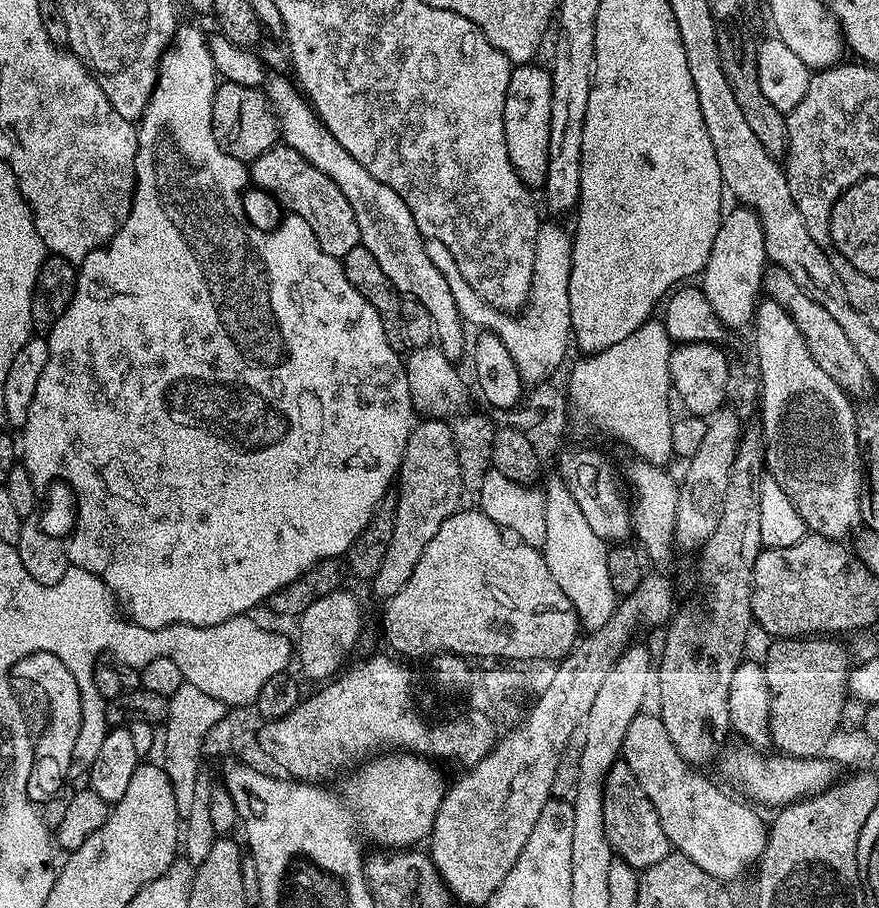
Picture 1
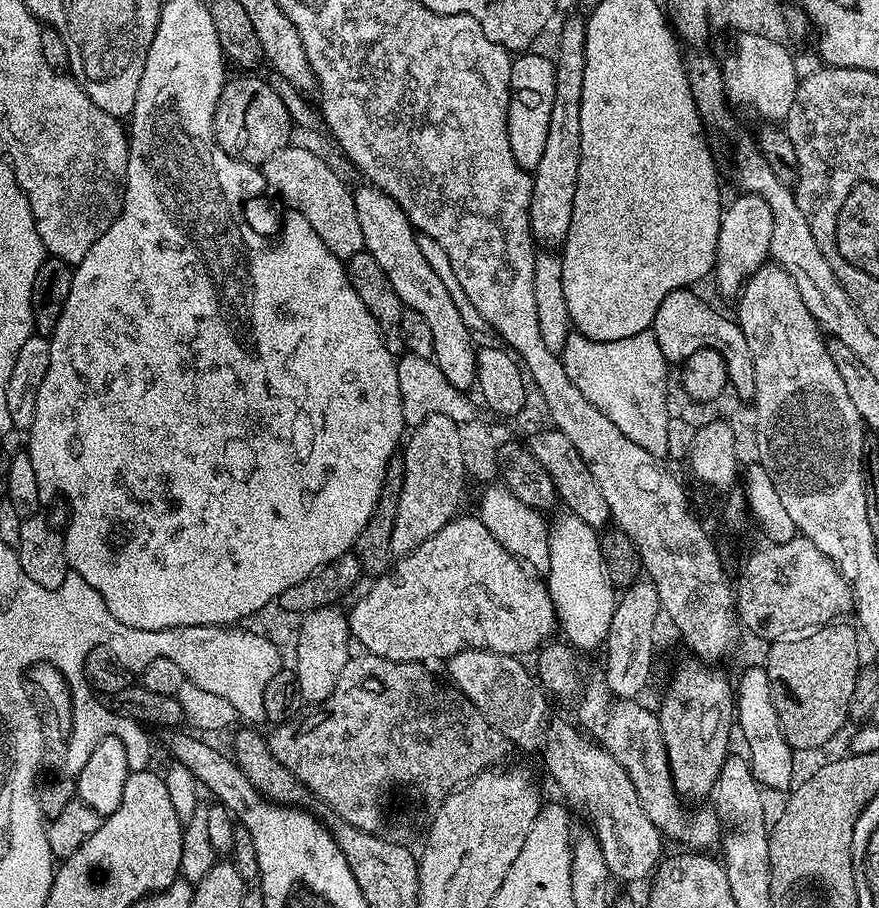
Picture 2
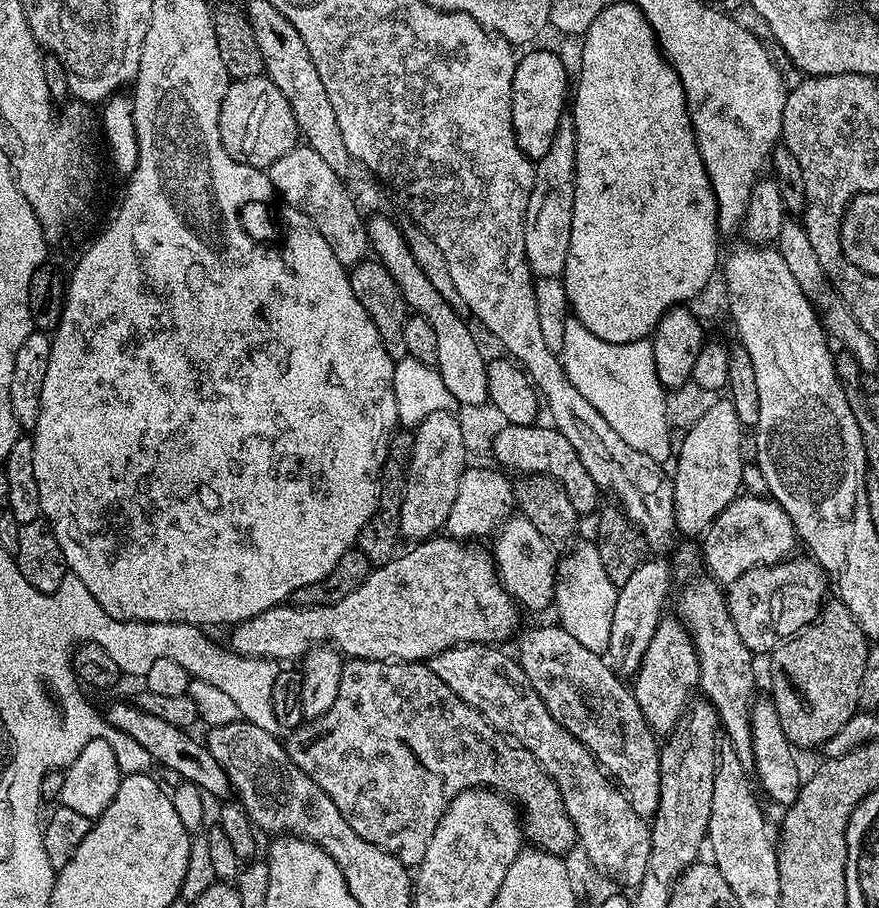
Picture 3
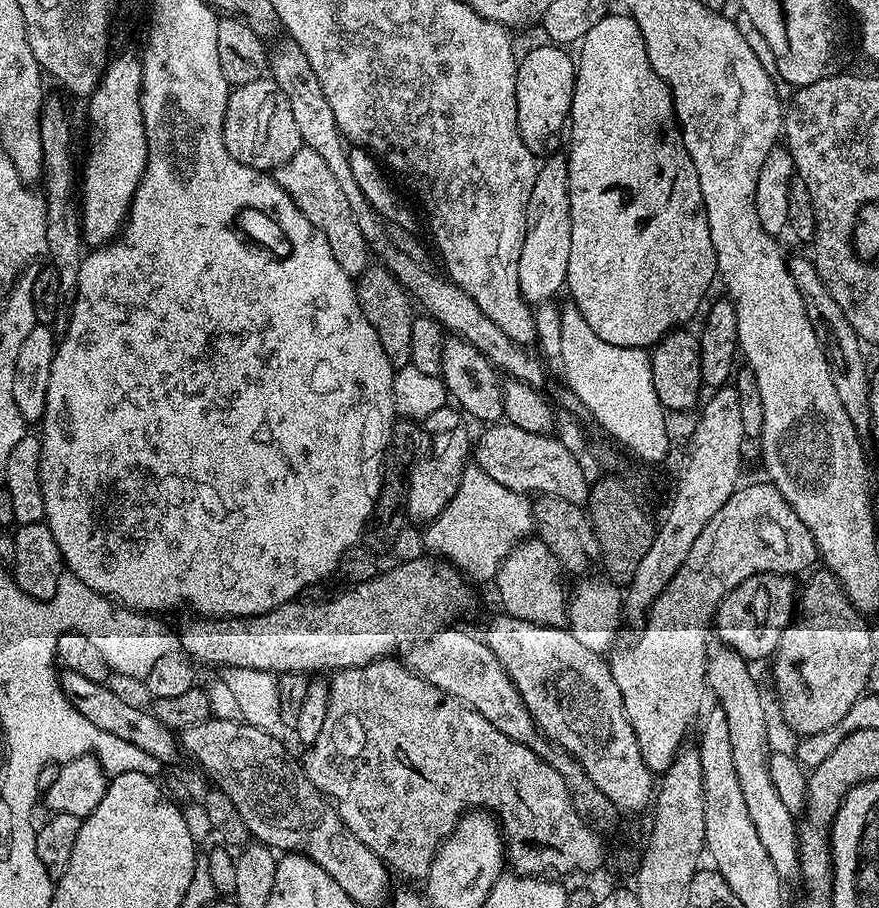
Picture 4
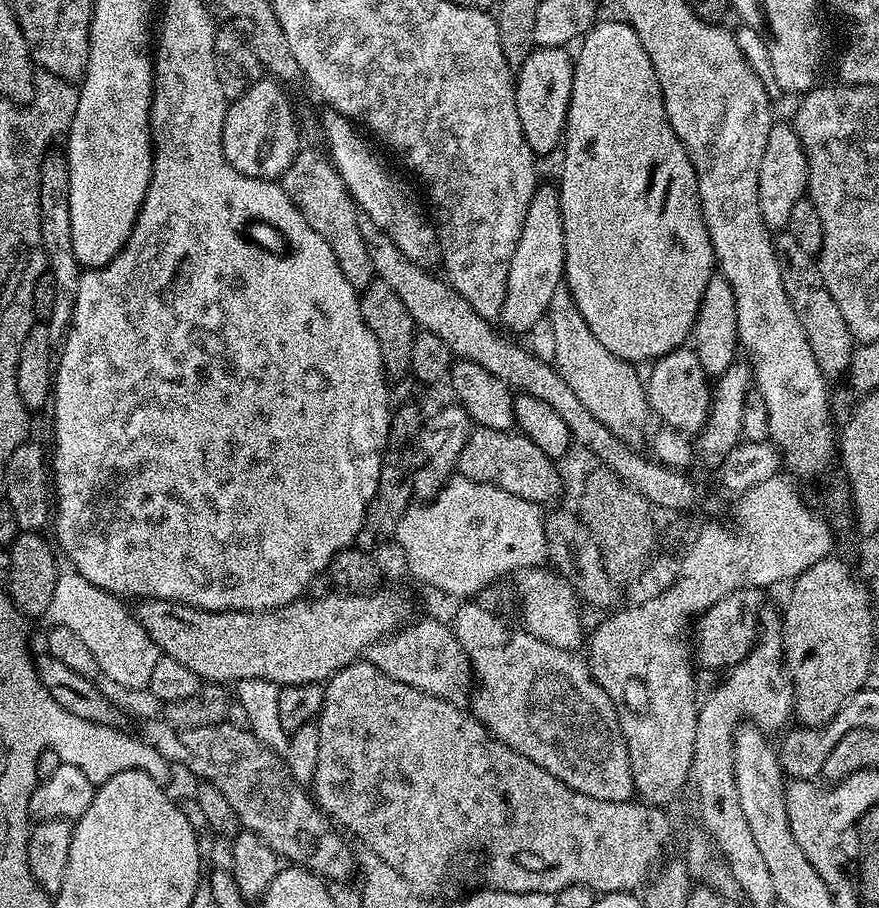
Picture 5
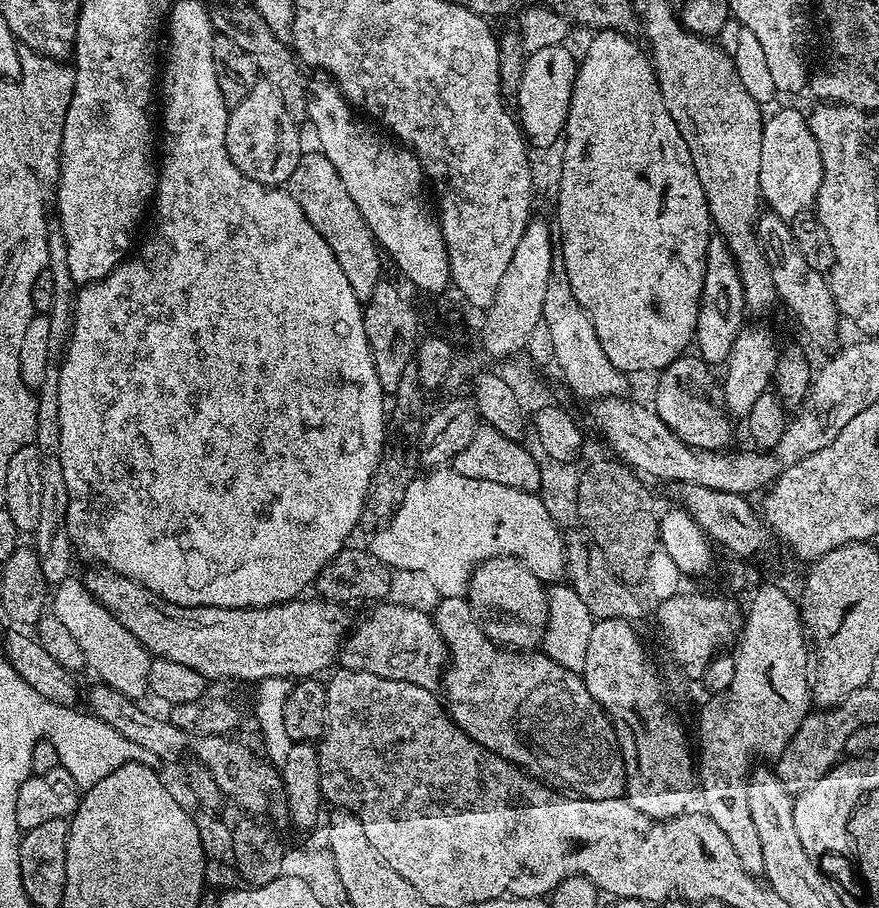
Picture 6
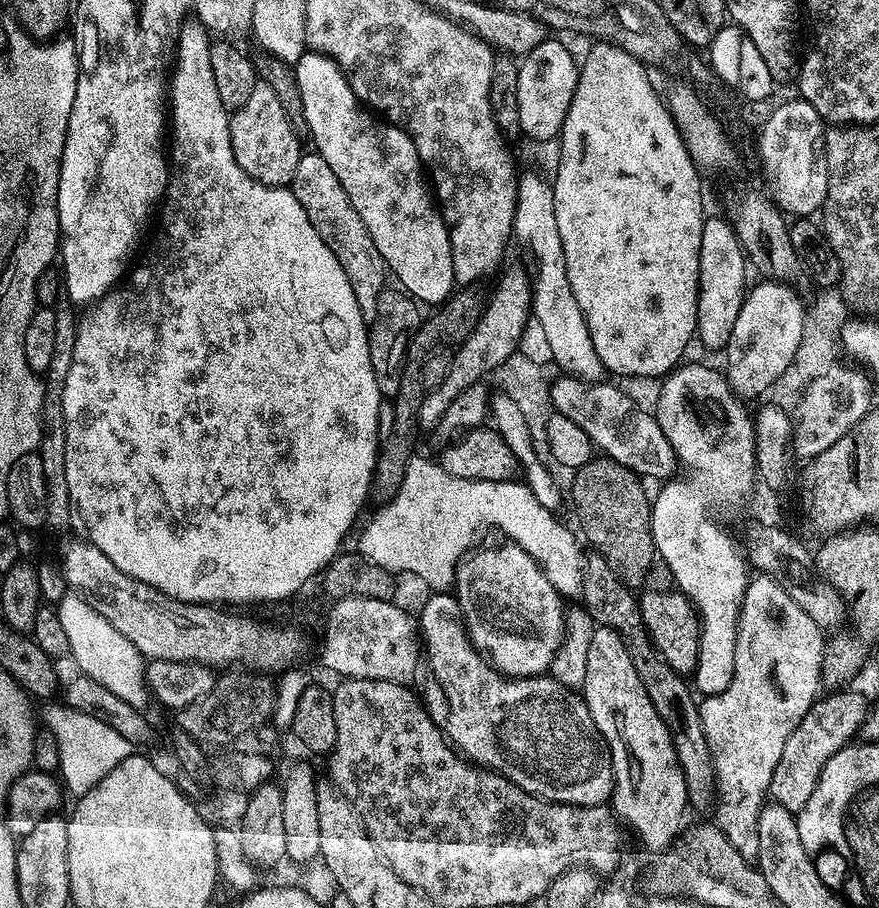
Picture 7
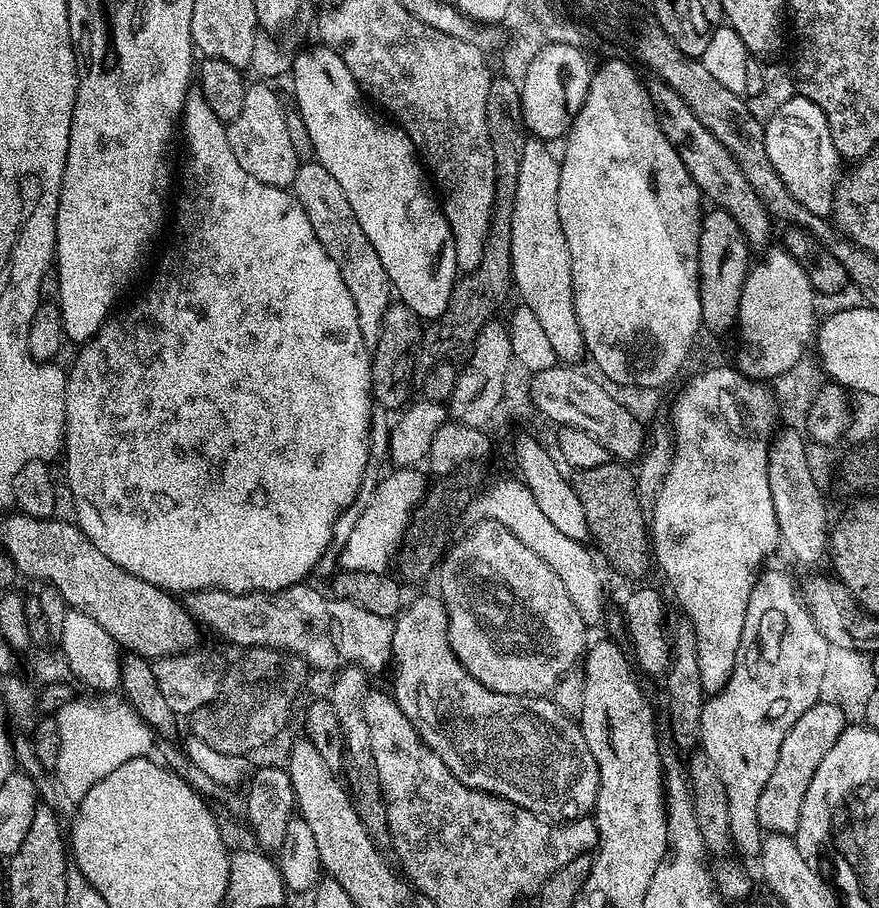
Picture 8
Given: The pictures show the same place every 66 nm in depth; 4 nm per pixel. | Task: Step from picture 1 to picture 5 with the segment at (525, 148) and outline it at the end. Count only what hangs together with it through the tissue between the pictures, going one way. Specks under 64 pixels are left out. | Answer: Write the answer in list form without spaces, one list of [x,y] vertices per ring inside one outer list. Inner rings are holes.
[[[533,47],[531,54],[522,62],[522,66],[515,73],[516,82],[516,109],[518,122],[522,122],[522,134],[530,146],[530,150],[537,157],[548,156],[552,151],[561,147],[564,138],[564,124],[568,120],[568,107],[572,93],[572,65],[571,55],[567,56],[564,48]]]

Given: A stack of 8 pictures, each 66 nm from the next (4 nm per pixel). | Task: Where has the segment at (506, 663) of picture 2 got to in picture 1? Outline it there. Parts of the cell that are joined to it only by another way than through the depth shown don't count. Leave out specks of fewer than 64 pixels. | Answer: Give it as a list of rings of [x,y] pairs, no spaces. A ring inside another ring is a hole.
[[[617,762],[609,770],[604,784],[605,830],[613,853],[637,870],[649,868],[663,856],[669,855],[670,845],[666,838],[666,830],[662,830],[662,822],[658,822],[658,814],[646,798],[646,790],[638,786],[638,778],[634,778],[634,770],[623,762]]]

